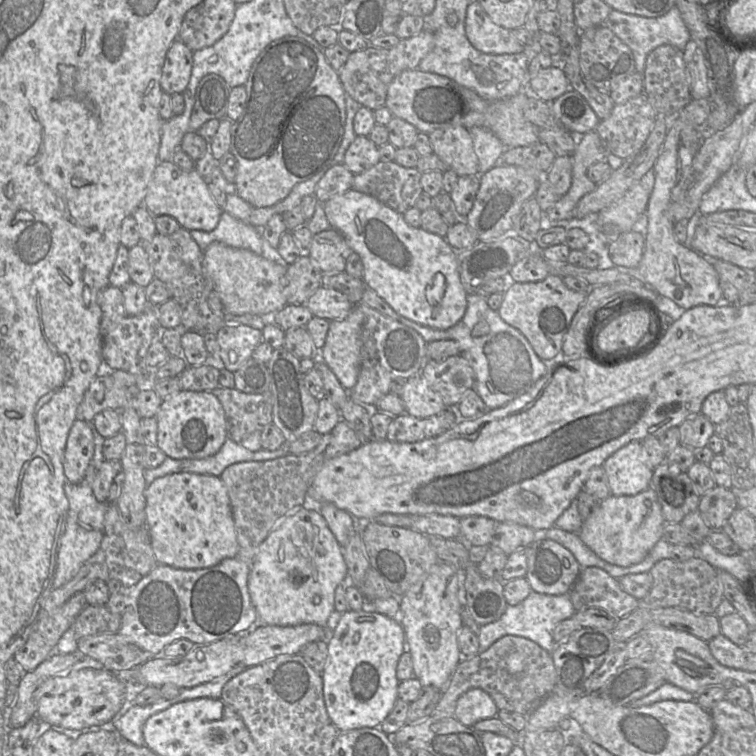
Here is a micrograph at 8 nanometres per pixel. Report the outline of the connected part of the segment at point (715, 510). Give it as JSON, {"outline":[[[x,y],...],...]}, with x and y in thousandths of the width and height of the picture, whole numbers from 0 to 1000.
{"outline":[[[947,642],[927,656],[923,675],[942,701],[954,701],[975,671],[972,648]]]}

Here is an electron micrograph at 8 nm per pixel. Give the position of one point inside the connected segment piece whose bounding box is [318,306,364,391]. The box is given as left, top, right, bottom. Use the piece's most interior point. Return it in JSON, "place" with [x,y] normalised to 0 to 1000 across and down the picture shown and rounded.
{"place":[451,466]}

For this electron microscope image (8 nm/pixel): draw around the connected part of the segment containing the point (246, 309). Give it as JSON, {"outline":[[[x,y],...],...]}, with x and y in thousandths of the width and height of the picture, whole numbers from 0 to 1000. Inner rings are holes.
{"outline":[[[280,320],[270,331],[270,354],[280,372],[298,413],[310,417],[360,418],[378,405],[376,392],[380,353],[332,332]]]}

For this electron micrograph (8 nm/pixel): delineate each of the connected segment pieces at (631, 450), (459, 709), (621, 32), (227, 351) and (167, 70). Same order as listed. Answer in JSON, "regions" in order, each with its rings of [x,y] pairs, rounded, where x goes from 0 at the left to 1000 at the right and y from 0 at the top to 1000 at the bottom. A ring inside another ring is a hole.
{"regions":[[[[835,583],[808,603],[796,618],[812,656],[839,656],[860,646],[864,620],[848,583]]],[[[623,910],[604,926],[601,950],[611,958],[626,962],[639,951],[655,948],[659,943],[651,922],[636,910]]],[[[894,8],[872,22],[835,20],[810,12],[798,33],[806,37],[836,66],[841,94],[848,99],[853,93],[856,75],[865,65],[874,60],[890,60],[905,67],[910,54],[914,52],[911,40]]],[[[296,430],[286,440],[290,455],[290,472],[294,475],[300,489],[311,492],[321,480],[333,472],[337,460],[348,451],[347,437],[328,430]]],[[[231,53],[218,74],[212,112],[224,126],[239,124],[251,106],[255,67],[239,53]]]]}

